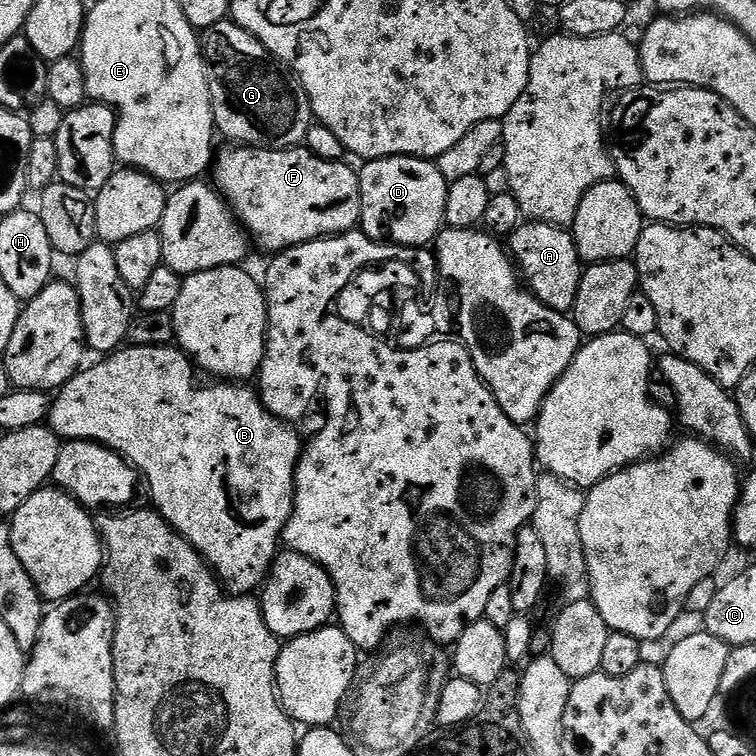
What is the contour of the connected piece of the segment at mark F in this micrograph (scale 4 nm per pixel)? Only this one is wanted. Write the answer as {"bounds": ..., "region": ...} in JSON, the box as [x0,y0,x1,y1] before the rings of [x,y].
{"bounds":[214,146,360,254],"region":[[[228,146],[214,160],[214,187],[225,200],[236,219],[244,225],[251,243],[265,248],[268,254],[284,252],[323,236],[340,236],[353,231],[360,223],[360,178],[357,169],[347,168],[339,160],[318,158],[307,147],[295,148],[250,148]]]}

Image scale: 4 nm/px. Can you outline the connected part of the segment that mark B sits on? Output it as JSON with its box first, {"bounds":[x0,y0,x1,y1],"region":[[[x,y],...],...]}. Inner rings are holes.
{"bounds":[47,346,302,596],"region":[[[124,346],[101,360],[101,364],[77,372],[55,393],[47,427],[61,441],[94,440],[120,453],[133,464],[147,487],[152,487],[155,511],[198,550],[221,585],[234,596],[255,593],[255,588],[257,591],[268,579],[292,513],[296,463],[302,451],[302,439],[292,429],[295,427],[269,414],[259,395],[248,386],[216,382],[213,388],[196,388],[194,365],[179,347]]]}

